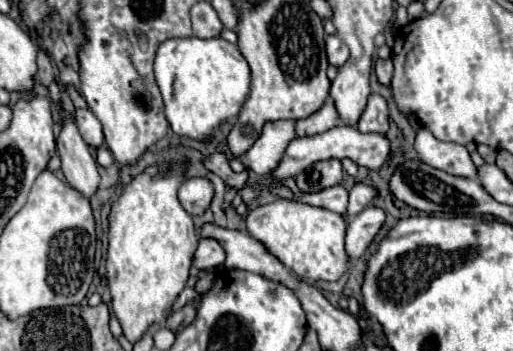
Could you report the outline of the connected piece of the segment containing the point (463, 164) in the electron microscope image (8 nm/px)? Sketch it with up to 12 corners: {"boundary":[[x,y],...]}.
{"boundary":[[416,133],[414,149],[424,163],[450,175],[476,179],[464,145]]}

